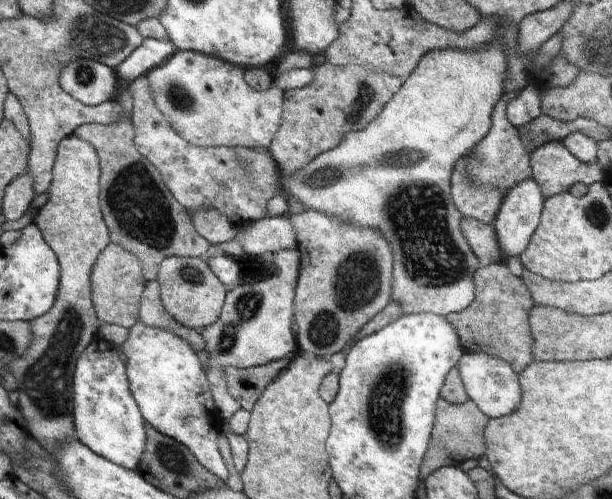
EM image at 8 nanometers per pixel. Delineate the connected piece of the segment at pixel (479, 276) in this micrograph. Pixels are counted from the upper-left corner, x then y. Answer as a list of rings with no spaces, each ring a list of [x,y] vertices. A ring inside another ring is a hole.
[[[503,262],[475,270],[473,303],[465,311],[449,314],[444,318],[456,329],[465,352],[483,352],[498,357],[506,361],[519,375],[534,361],[529,314],[535,305],[523,280],[513,275]]]

